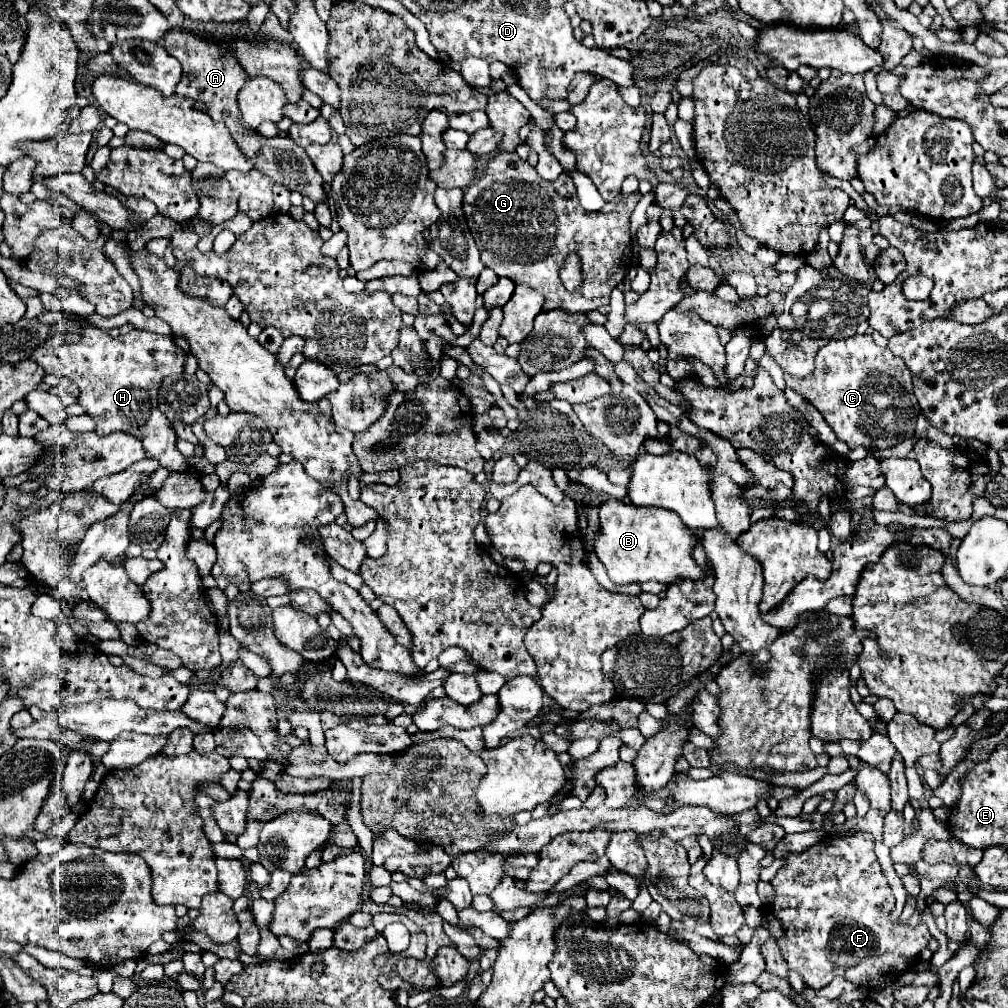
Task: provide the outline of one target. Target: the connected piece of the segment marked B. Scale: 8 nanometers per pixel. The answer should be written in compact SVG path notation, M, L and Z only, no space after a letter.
M606 499L600 503L598 517L600 535L594 539L594 551L610 571L610 579L614 583L658 581L668 585L676 577L698 579L704 575L692 557L696 537L680 517L676 517L676 513L660 507L636 507L632 503Z

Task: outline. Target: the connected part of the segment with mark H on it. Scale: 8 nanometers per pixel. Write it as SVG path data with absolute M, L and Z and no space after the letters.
M98 327L80 331L82 341L76 345L62 345L60 337L48 341L32 359L44 367L46 373L64 375L80 387L78 405L96 423L98 435L132 433L140 437L146 457L160 461L170 473L188 473L188 461L176 447L176 435L170 421L158 409L158 389L166 375L184 373L188 353L176 343L172 335L158 335L150 331L132 329L126 335L110 337Z

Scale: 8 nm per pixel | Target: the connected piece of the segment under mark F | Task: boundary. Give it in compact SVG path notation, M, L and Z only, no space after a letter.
M870 833L826 835L804 853L786 855L784 865L770 883L774 887L774 901L768 905L768 913L778 919L784 931L776 943L780 945L788 967L798 971L810 989L822 989L832 977L836 977L838 959L834 957L848 957L848 971L862 973L862 981L872 981L872 987L892 985L916 963L920 951L932 939L926 925L908 927L902 923L890 923L888 913L894 909L894 895L876 859L874 837Z

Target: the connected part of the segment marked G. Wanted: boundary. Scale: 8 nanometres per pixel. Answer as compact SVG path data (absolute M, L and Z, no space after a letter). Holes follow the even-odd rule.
M516 153L494 155L464 191L462 211L470 233L480 249L482 263L498 277L508 277L516 285L536 289L544 299L544 311L564 309L568 313L586 313L610 303L610 291L624 281L632 265L632 247L628 237L628 219L640 195L628 197L630 207L606 203L600 211L584 211L576 187L568 173L556 181L540 179L538 171ZM576 253L582 263L584 281L580 289L566 293L560 281L564 257Z

